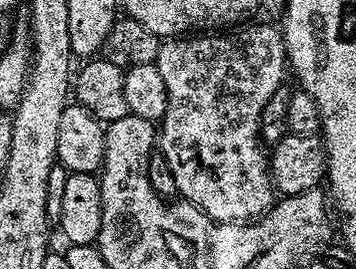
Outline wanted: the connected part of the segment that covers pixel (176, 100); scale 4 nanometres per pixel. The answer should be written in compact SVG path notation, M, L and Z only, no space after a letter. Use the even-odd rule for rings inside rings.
M243 24L238 28L228 29L226 32L203 32L198 36L176 36L160 41L159 51L154 64L157 72L161 72L161 78L165 80L165 86L169 91L169 113L161 123L161 133L157 138L158 149L165 156L169 168L173 172L173 180L177 180L179 189L178 197L184 202L191 202L212 223L220 222L249 222L266 214L277 201L277 191L273 181L273 175L269 169L269 154L264 143L260 139L260 122L262 109L270 102L273 92L284 85L283 70L288 69L287 46L283 42L280 27L275 24Z

